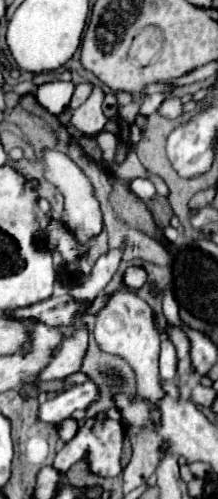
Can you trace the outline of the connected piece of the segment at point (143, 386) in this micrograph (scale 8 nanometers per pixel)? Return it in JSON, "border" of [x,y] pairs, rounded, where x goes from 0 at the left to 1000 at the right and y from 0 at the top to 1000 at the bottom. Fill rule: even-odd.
{"border":[[[541,579],[523,583],[486,611],[440,627],[440,651],[431,651],[431,679],[459,691],[468,703],[569,715],[587,731],[624,747],[624,788],[642,800],[725,808],[752,800],[752,776],[725,747],[725,715],[734,715],[734,667],[706,655],[706,631],[697,615],[633,595],[606,579]]]}

